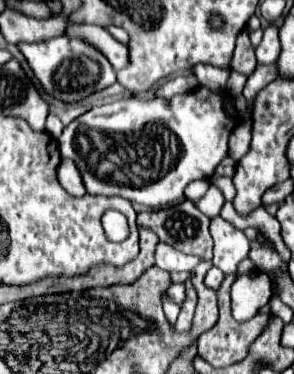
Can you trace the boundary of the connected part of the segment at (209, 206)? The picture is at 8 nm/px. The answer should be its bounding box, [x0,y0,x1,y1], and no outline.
[195,185,225,217]

